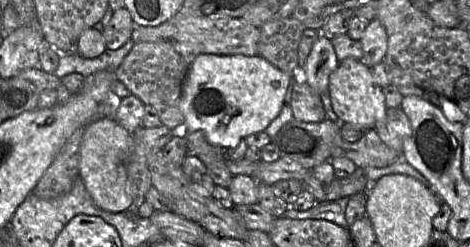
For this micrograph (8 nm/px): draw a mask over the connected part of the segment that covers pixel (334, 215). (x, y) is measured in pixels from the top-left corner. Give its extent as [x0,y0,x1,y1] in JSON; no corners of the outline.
[283,197,349,228]

